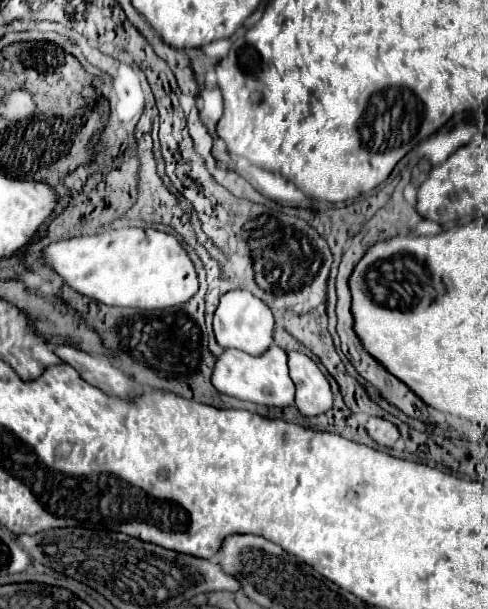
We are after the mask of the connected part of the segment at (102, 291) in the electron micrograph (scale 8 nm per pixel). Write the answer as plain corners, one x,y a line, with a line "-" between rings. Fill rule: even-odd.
115,229
89,237
75,237
49,245
43,251
45,263
51,265
75,291
93,297
113,307
135,307
135,309
169,309
187,303
199,291
199,277
181,243
159,229

